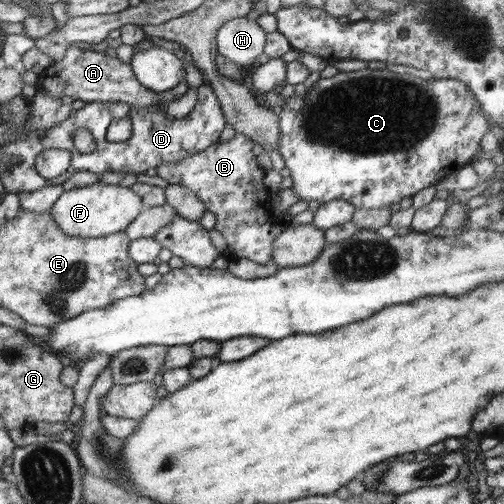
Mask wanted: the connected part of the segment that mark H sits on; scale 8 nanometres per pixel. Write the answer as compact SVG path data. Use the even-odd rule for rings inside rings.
M250 11L248 16L228 21L217 34L217 52L241 67L254 62L268 42L259 18Z

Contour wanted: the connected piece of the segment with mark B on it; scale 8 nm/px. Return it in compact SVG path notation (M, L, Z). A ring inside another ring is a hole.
M243 134L231 140L214 144L172 164L161 164L157 175L170 184L176 183L189 188L205 204L206 211L216 217L214 230L226 239L227 250L232 258L246 258L256 264L272 261L274 240L284 231L284 226L270 218L270 192L264 186L264 170L253 154L253 142Z

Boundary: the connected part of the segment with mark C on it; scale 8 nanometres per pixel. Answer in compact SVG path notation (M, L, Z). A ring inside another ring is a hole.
M367 66L362 70L339 72L331 78L320 78L307 90L303 98L296 96L286 98L282 111L278 114L280 140L277 149L285 161L285 166L291 171L294 182L292 190L302 198L302 201L312 203L314 206L335 200L345 200L352 204L355 209L366 208L370 210L399 203L402 198L413 197L420 190L436 185L473 160L473 156L481 150L480 140L482 140L482 136L486 132L490 132L492 128L488 122L488 116L466 85L456 79L435 79L432 77L429 80L424 80L412 74L396 73L387 69L369 69Z

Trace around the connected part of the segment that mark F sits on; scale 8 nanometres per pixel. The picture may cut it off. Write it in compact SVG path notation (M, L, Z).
M96 183L64 191L51 206L57 227L68 237L96 239L124 231L141 214L141 198L128 186Z

